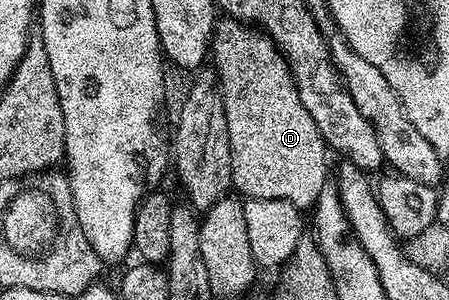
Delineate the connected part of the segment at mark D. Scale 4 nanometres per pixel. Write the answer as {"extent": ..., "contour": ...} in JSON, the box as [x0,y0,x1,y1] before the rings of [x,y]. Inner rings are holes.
{"extent":[212,20,328,211],"contour":[[[239,20],[217,22],[212,38],[212,62],[222,91],[224,119],[228,119],[228,143],[232,151],[232,185],[243,198],[284,200],[301,211],[313,210],[320,193],[328,187],[326,153],[328,146],[311,115],[300,101],[289,63],[269,34]]]}

